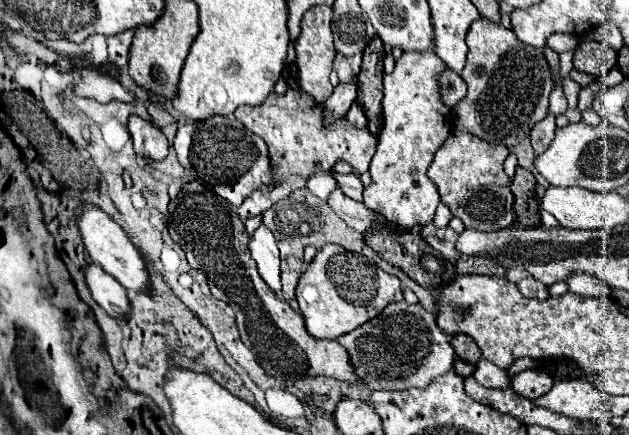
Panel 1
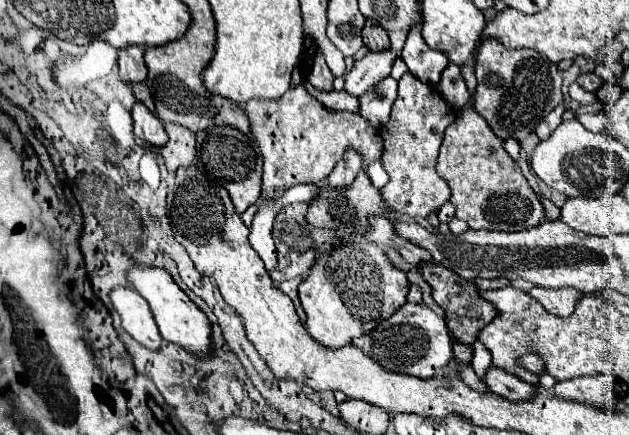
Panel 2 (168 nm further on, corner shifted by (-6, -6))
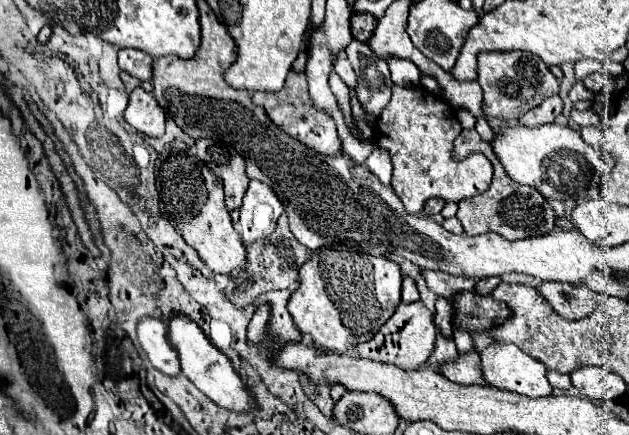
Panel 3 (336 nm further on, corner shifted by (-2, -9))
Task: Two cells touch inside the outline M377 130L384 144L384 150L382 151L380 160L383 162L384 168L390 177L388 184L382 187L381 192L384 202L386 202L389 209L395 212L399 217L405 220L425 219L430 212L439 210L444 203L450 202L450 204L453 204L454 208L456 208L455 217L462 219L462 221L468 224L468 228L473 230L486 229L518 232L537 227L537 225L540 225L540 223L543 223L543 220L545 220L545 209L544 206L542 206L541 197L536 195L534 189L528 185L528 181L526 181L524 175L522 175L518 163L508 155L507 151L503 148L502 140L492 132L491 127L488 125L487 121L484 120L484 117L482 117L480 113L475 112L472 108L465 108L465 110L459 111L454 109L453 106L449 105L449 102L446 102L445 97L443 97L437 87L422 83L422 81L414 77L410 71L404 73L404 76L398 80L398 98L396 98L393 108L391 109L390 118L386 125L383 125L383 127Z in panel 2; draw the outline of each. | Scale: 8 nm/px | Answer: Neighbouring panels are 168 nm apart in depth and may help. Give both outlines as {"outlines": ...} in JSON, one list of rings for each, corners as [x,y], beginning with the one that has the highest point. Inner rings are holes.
{"outlines":[[[[410,71],[398,80],[398,98],[390,118],[377,130],[384,144],[380,160],[390,177],[381,192],[389,209],[399,217],[405,220],[425,219],[430,212],[449,202],[451,189],[437,173],[436,163],[446,129],[456,120],[457,112],[437,87],[422,83]]],[[[472,108],[459,110],[454,123],[446,129],[436,169],[451,189],[449,202],[456,208],[455,217],[466,222],[469,229],[518,232],[537,227],[545,220],[541,197],[528,185],[516,160],[503,148],[502,140],[492,132],[484,117]]]]}

